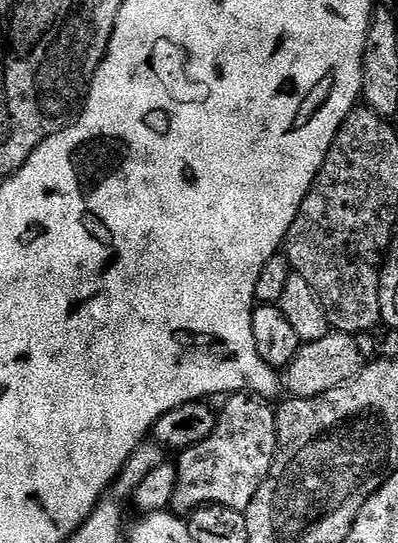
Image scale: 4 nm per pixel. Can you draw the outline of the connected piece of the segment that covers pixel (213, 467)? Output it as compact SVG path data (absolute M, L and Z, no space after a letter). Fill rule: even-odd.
M234 394L231 395L225 403L226 402L227 404L223 406L222 412L220 408L220 411L217 413L218 421L212 430L212 434L208 438L204 438L204 442L200 442L196 446L185 449L185 451L179 455L182 457L180 457L179 460L176 460L178 473L176 474L176 486L174 493L172 494L172 502L169 506L169 511L175 514L189 514L196 511L197 508L207 508L209 504L219 504L225 508L231 508L237 512L245 513L246 507L248 507L248 505L252 502L252 498L256 498L256 490L260 490L260 486L268 478L270 467L274 461L274 456L278 453L278 431L276 430L275 409L273 407L269 408L269 406L266 405L269 403L263 402L261 399L255 398L250 394Z

